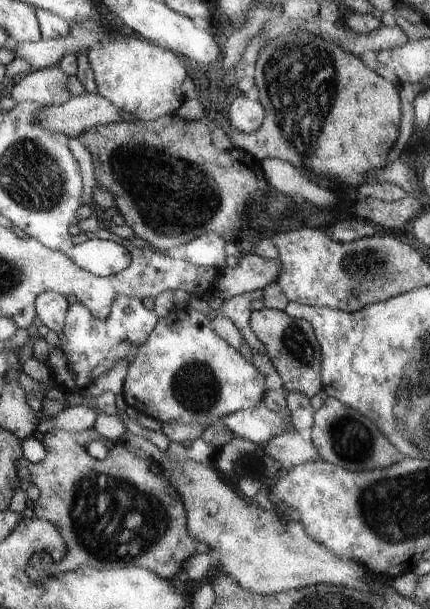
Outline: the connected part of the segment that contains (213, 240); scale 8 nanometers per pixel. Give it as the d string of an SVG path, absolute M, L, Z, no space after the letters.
M202 234L200 238L188 244L180 244L178 248L168 250L166 254L176 260L188 260L190 264L196 264L196 266L214 266L222 270L226 266L226 256L222 250L226 242L228 238L220 234Z

